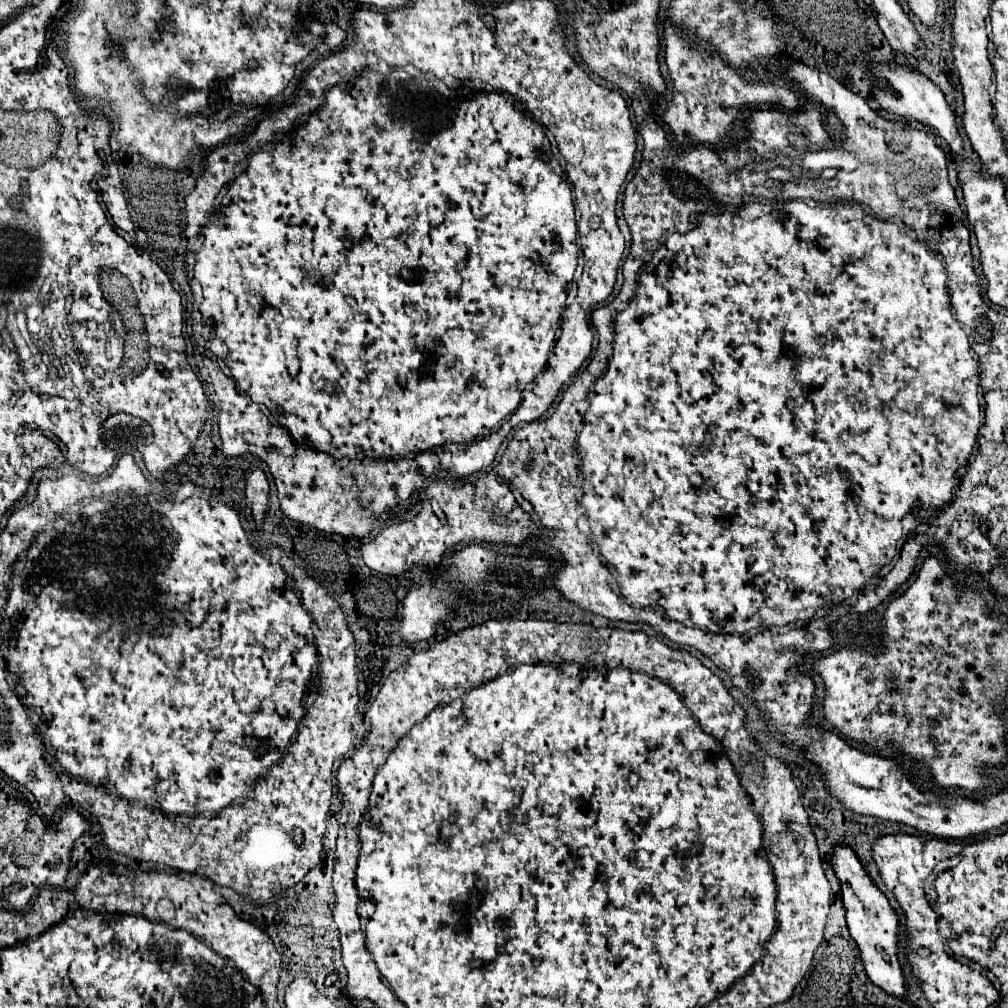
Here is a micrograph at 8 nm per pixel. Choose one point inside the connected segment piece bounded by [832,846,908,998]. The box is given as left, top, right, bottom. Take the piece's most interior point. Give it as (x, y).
(872, 922)

